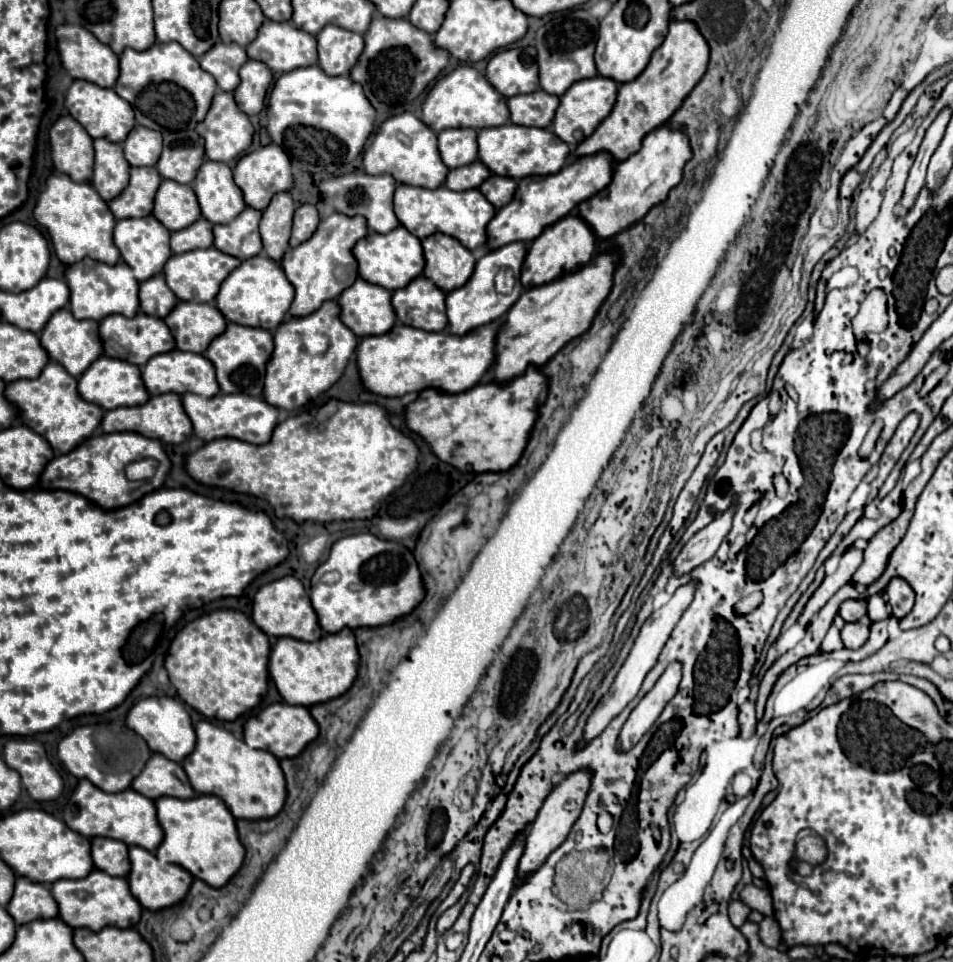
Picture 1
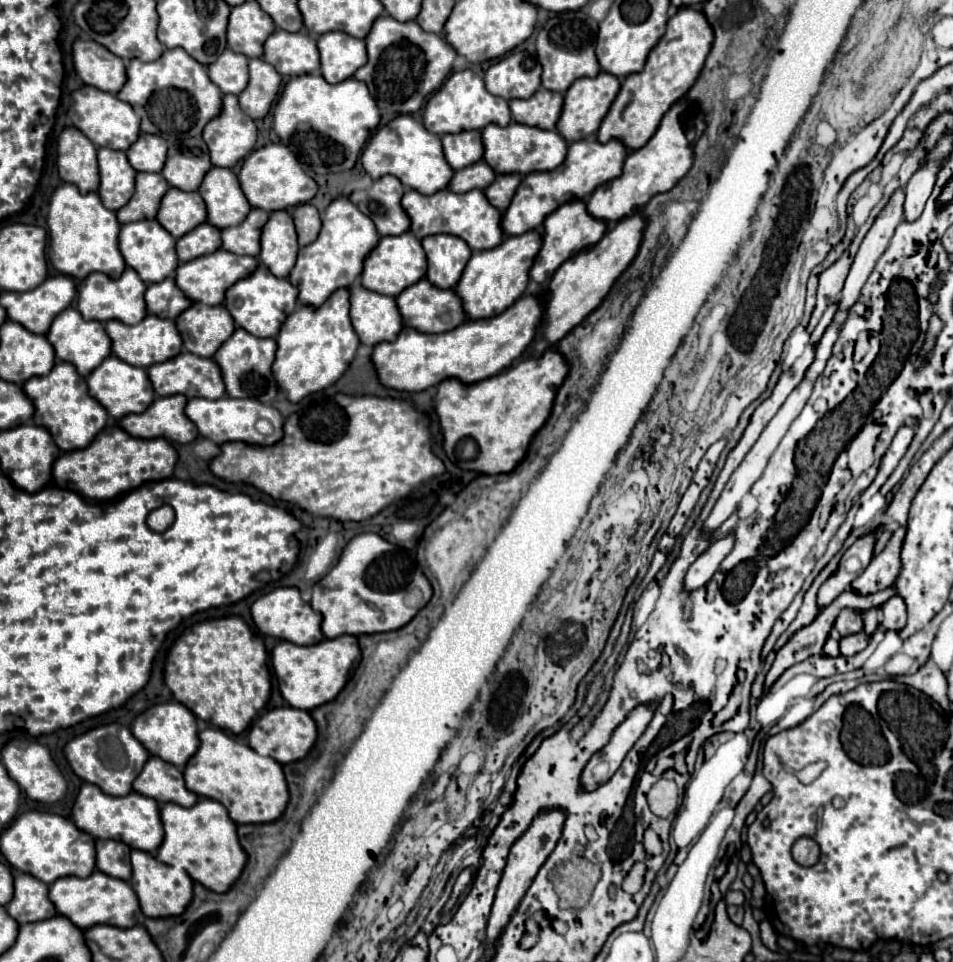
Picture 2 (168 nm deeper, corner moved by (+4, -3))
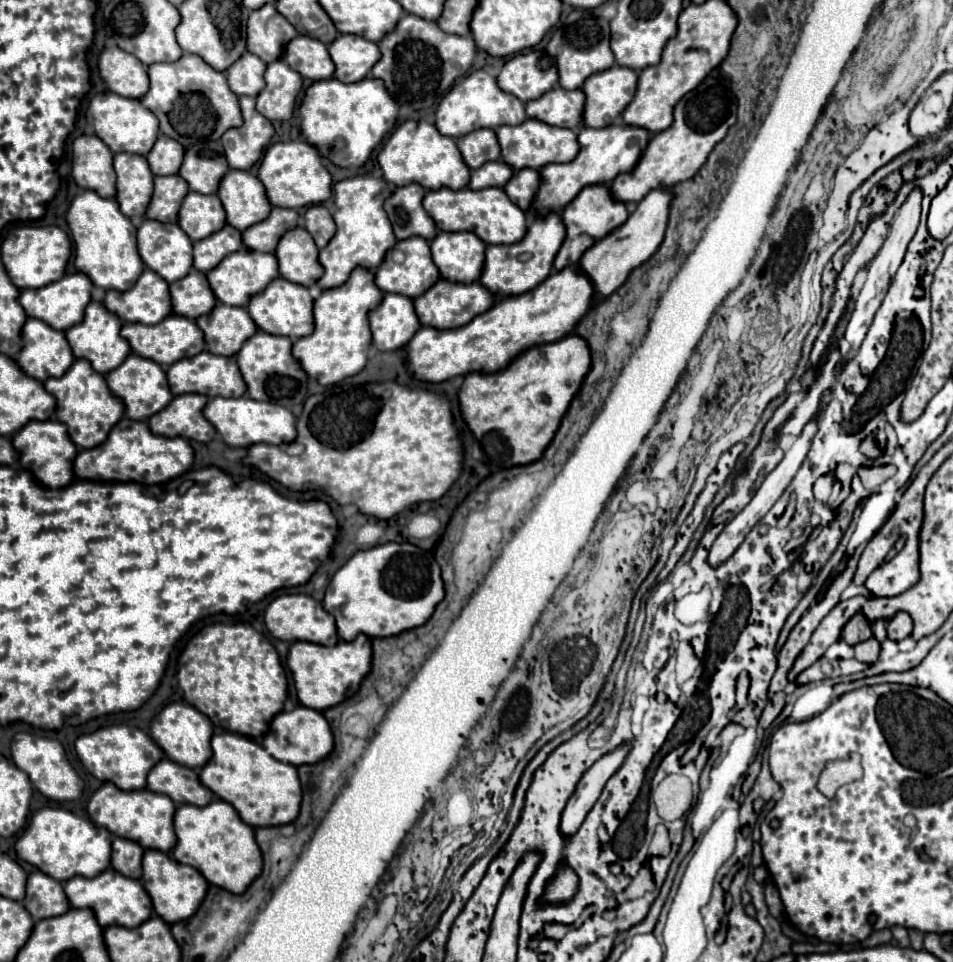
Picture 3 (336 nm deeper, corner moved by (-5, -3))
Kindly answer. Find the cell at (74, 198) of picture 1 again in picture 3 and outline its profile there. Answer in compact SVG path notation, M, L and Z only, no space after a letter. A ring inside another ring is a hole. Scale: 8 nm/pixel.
M84 190L72 200L66 222L74 238L76 270L84 272L92 280L92 284L104 290L124 292L136 284L138 276L144 270L144 264L136 250L136 228L128 216L120 214L114 198L102 198L92 190Z

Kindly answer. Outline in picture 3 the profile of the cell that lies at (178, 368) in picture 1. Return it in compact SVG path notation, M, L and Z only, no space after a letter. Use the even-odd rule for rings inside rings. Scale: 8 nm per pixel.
M200 352L192 358L182 358L178 362L174 362L168 372L168 386L170 392L174 396L178 394L186 394L186 392L196 392L196 394L204 394L208 398L214 396L222 396L222 398L238 398L246 392L246 384L242 380L242 374L238 370L238 364L234 364L234 358L226 358L226 356L216 356L210 352ZM234 372L236 372L236 380L234 380Z

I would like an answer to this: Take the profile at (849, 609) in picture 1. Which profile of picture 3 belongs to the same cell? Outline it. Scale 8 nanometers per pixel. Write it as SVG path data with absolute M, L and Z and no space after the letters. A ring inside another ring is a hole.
M854 614L842 630L842 640L850 646L872 638L872 624L864 614Z

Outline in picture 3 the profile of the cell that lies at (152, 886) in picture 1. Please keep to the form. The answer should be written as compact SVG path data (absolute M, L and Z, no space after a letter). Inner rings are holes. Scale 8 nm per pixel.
M146 850L144 858L142 858L142 866L144 866L144 874L142 874L140 882L142 882L142 886L146 888L146 892L152 898L154 912L164 922L174 924L174 922L186 920L198 910L198 906L200 906L200 902L202 902L202 898L206 894L208 882L196 868L184 866L184 864L176 862L170 854L160 852L160 850Z

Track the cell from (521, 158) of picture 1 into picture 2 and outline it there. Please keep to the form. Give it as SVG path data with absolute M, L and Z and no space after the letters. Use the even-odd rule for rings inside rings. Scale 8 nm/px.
M511 122L509 126L489 124L483 130L485 144L485 162L497 174L529 174L537 170L553 170L567 156L567 142L557 130L541 130L533 126L525 126L519 122Z

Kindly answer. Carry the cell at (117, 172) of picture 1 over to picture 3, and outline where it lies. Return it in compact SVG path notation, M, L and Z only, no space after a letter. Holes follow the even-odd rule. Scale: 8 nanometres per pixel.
M114 154L114 170L116 170L116 176L118 176L118 182L116 182L116 202L120 204L120 210L124 216L132 218L132 216L144 216L146 208L148 208L148 202L152 198L152 172L148 170L148 162L144 156L140 154Z

